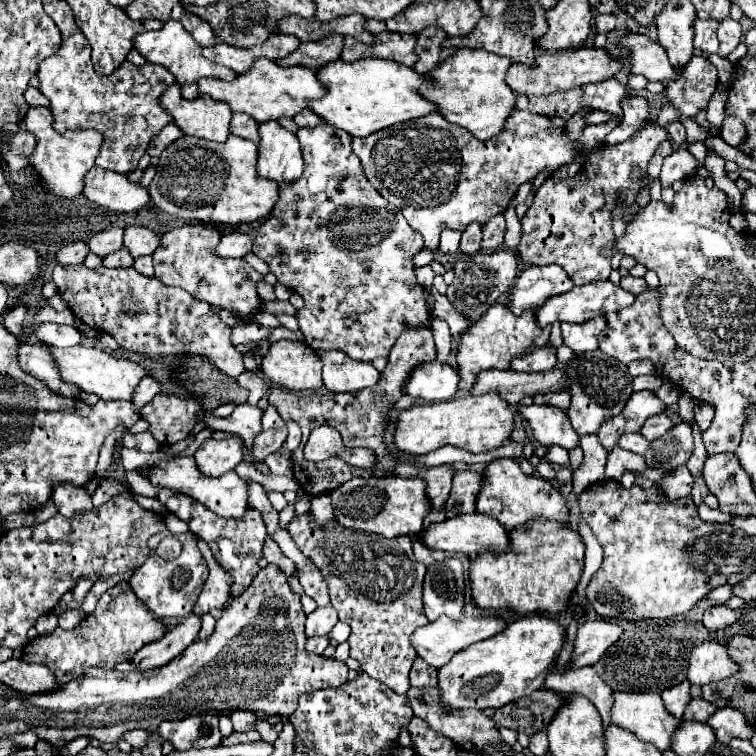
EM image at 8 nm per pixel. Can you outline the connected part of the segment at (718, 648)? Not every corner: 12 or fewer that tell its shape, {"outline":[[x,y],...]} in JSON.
{"outline":[[704,641],[692,649],[688,681],[706,685],[738,671],[726,647]]}

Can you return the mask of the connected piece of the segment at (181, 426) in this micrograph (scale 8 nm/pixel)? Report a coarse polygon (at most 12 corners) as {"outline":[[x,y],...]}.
{"outline":[[160,393],[140,409],[160,445],[190,435],[198,397]]}

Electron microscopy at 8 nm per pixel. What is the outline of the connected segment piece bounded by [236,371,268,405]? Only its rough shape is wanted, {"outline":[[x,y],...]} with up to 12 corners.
{"outline":[[240,373],[236,383],[252,393],[252,405],[266,395],[260,373]]}

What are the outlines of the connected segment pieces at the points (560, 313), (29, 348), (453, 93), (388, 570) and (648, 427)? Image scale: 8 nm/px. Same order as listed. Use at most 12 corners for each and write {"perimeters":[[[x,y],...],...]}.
{"perimeters":[[[612,281],[576,285],[548,299],[540,327],[582,323],[632,305],[634,295]],[[48,343],[20,345],[20,367],[54,393],[80,397],[76,385],[60,381]],[[460,49],[420,93],[486,141],[504,129],[516,93],[510,57]],[[288,531],[352,627],[350,657],[406,695],[428,625],[408,535]],[[666,413],[648,417],[640,433],[648,441],[656,441],[672,429]]]}

